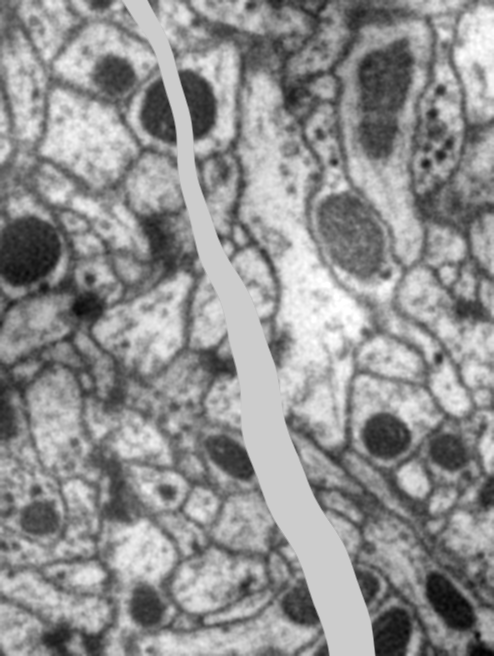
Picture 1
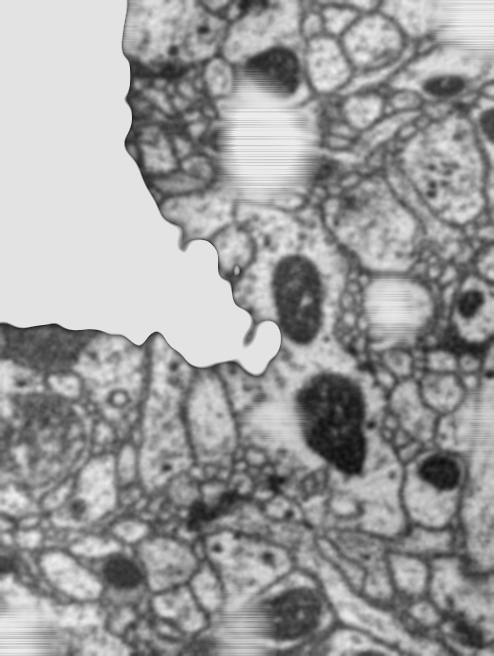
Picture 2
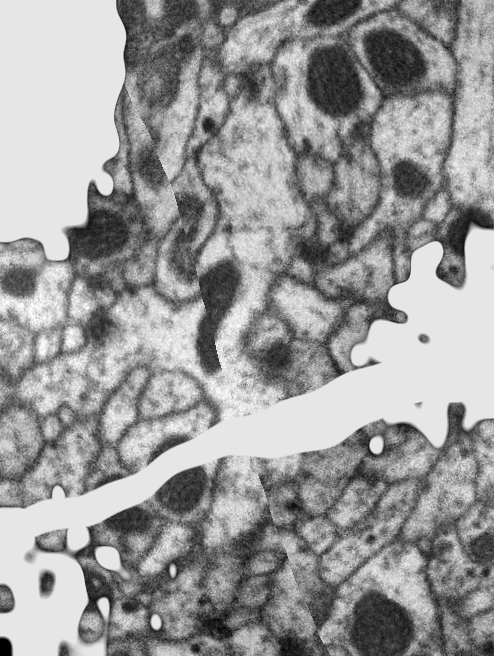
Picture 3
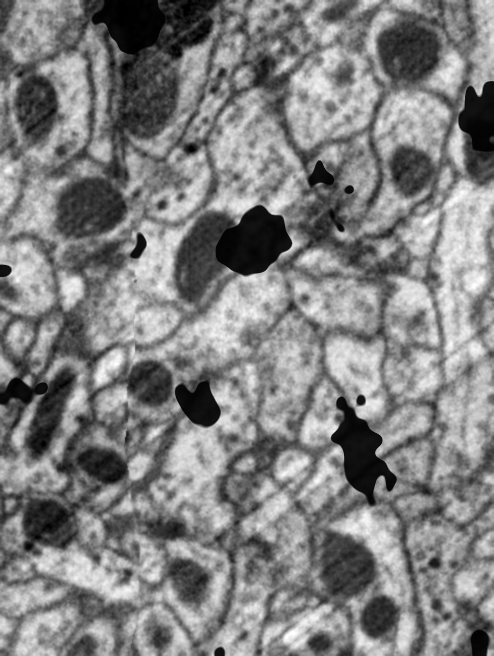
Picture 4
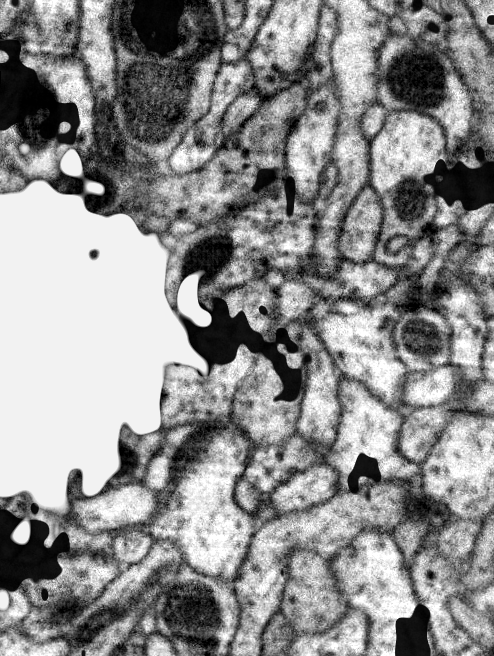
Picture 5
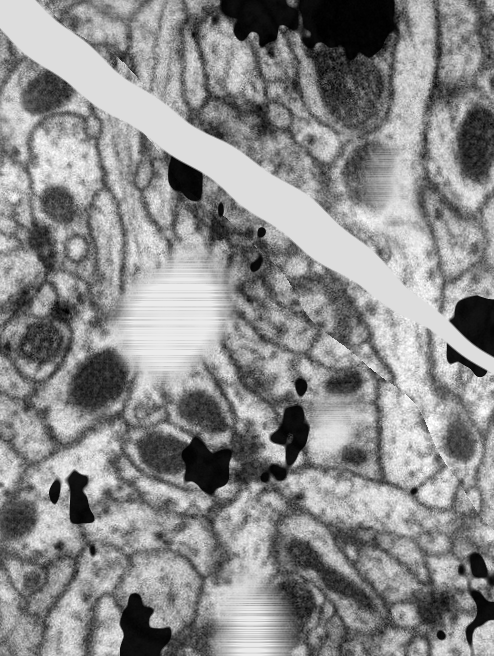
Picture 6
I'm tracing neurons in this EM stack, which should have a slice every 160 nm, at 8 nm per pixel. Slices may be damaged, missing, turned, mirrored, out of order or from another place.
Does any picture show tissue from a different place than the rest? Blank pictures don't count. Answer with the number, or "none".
2

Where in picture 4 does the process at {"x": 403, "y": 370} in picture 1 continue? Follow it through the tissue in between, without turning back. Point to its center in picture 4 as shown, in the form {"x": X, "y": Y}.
{"x": 148, "y": 326}

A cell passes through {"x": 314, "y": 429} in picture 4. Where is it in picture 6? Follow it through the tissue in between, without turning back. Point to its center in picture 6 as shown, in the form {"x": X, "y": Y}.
{"x": 190, "y": 242}

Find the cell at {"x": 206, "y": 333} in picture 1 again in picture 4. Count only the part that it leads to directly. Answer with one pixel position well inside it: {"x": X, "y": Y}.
{"x": 330, "y": 303}

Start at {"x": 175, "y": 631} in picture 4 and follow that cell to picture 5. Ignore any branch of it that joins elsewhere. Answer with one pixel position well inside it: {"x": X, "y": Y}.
{"x": 160, "y": 654}

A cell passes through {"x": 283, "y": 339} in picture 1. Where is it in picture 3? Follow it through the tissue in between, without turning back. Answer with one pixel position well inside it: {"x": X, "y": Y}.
{"x": 249, "y": 169}

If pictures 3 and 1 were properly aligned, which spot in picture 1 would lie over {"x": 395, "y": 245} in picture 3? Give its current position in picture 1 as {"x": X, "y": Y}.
{"x": 109, "y": 253}

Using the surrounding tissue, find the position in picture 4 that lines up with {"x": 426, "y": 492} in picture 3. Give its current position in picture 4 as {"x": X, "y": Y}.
{"x": 394, "y": 432}

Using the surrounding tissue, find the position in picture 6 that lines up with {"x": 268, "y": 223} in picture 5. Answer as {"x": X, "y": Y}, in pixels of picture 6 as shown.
{"x": 201, "y": 227}

